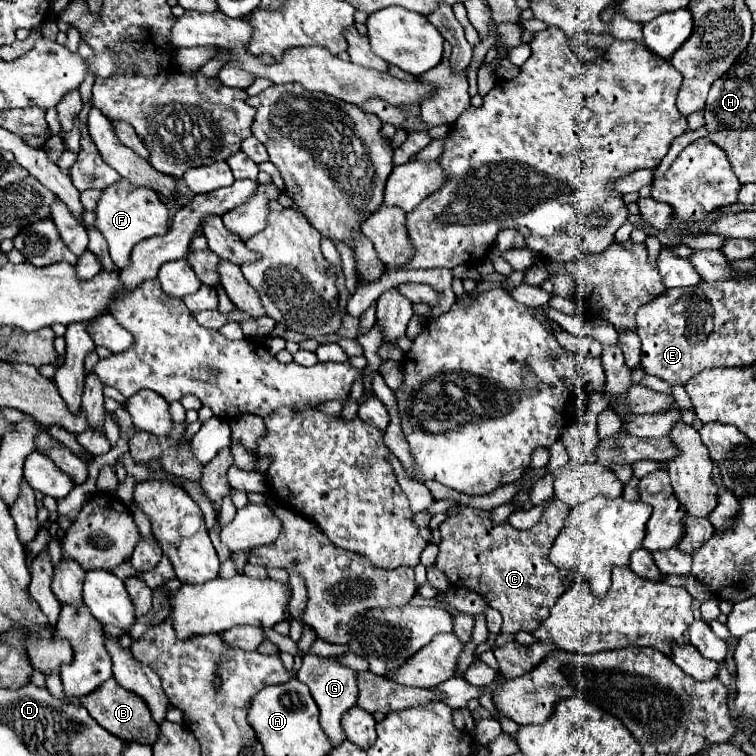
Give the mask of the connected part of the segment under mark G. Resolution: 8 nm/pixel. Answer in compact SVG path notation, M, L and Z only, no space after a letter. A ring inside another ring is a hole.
M305 655L303 665L297 671L297 679L309 687L309 691L311 691L311 695L313 695L313 699L315 699L319 711L321 711L319 723L321 723L321 729L325 731L325 735L329 737L329 743L333 747L341 745L347 739L345 731L341 727L341 717L343 717L345 711L349 711L357 703L355 671L339 665L335 657L323 659L323 657L315 657L315 655Z

